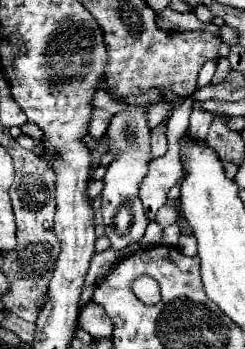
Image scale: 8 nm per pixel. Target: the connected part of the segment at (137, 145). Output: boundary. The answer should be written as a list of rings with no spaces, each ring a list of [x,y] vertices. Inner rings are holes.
[[[129,105],[125,111],[119,111],[111,117],[109,127],[103,135],[103,139],[111,139],[111,147],[107,153],[111,153],[115,159],[113,163],[107,167],[107,173],[103,177],[103,191],[101,191],[101,213],[103,213],[103,225],[105,225],[105,233],[111,239],[111,247],[115,249],[125,249],[127,245],[137,243],[143,233],[145,227],[149,223],[149,219],[145,217],[141,199],[139,199],[139,187],[141,181],[147,175],[149,169],[149,161],[153,159],[151,153],[151,127],[147,123],[147,109],[143,105]],[[121,205],[129,205],[131,209],[131,225],[127,229],[127,233],[119,233],[115,227],[115,213],[119,211]]]

